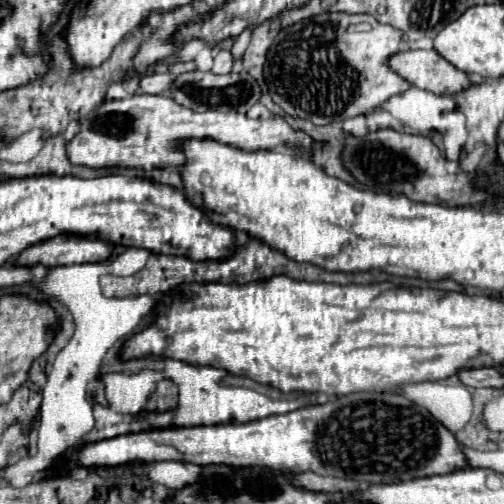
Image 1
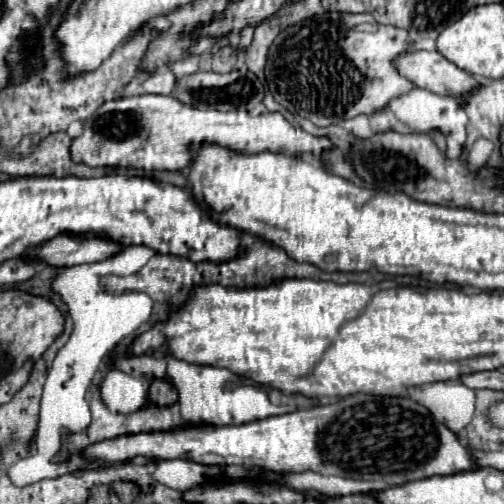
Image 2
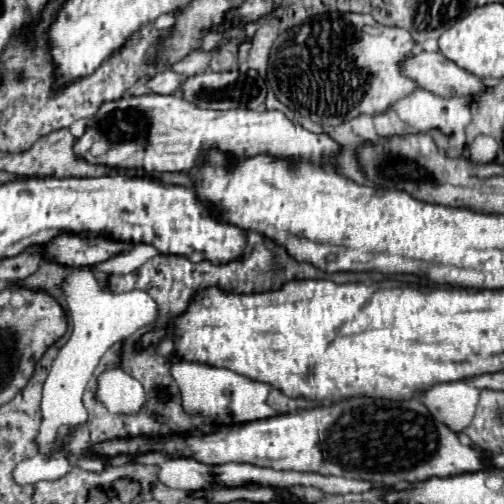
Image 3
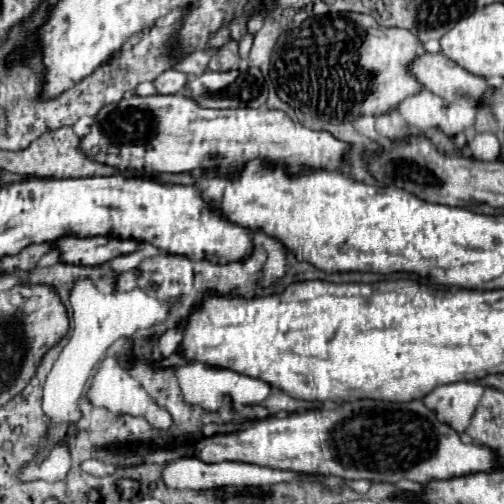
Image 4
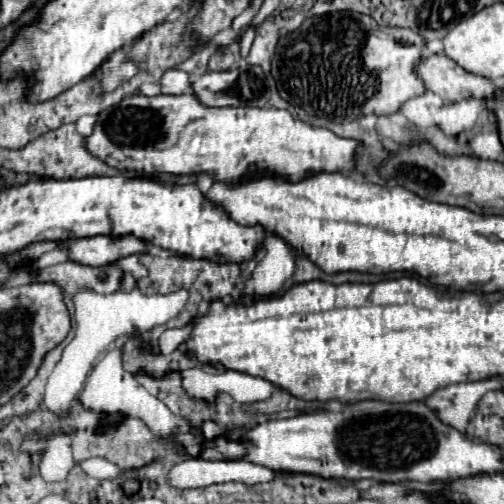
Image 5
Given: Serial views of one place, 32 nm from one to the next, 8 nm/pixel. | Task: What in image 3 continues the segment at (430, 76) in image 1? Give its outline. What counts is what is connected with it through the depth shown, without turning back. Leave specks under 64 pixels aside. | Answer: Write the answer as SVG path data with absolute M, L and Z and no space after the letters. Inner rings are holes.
M420 52L400 64L404 74L424 90L430 90L442 98L476 96L484 90L484 84L474 74L458 68L440 52Z

